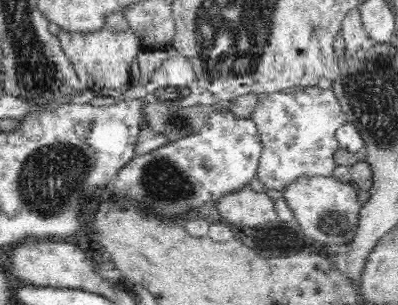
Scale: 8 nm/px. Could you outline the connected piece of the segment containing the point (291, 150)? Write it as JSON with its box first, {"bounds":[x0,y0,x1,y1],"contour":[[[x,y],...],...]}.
{"bounds":[250,86,347,190],"contour":[[[317,86],[303,87],[293,92],[271,92],[267,98],[258,100],[257,106],[250,117],[256,125],[257,134],[262,142],[262,153],[255,172],[255,177],[261,181],[263,188],[268,190],[282,190],[285,184],[299,176],[329,176],[336,167],[335,152],[339,148],[336,130],[347,123],[347,114],[343,112],[340,100],[332,87]]]}

